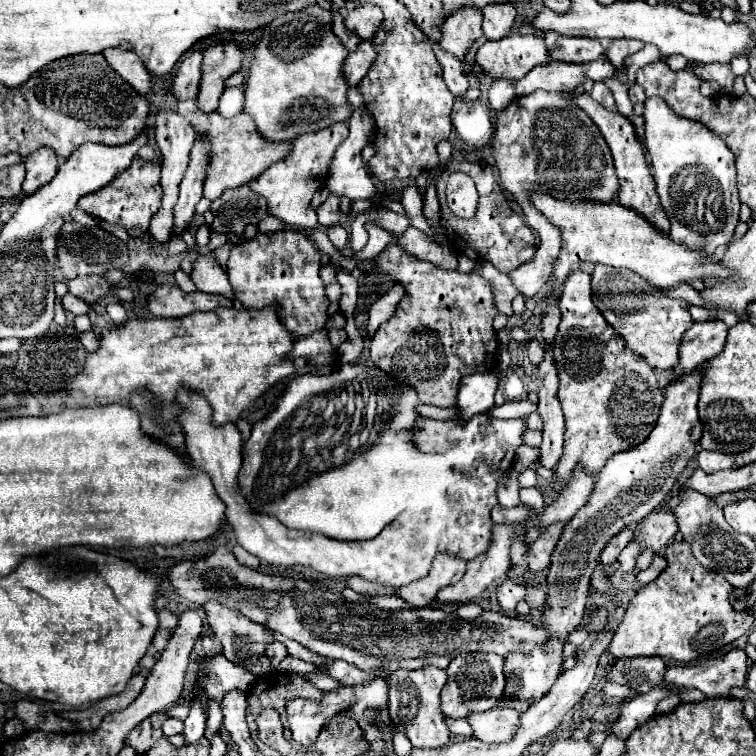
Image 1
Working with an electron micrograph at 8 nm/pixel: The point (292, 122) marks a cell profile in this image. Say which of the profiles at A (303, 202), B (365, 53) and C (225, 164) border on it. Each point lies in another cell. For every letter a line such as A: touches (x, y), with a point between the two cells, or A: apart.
A: touches (320, 129)
B: touches (343, 72)
C: touches (259, 134)

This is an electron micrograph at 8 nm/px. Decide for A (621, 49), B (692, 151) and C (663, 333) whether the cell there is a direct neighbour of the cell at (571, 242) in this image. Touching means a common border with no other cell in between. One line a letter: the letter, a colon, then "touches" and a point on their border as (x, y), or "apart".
A: apart
B: touches (686, 246)
C: touches (631, 271)

